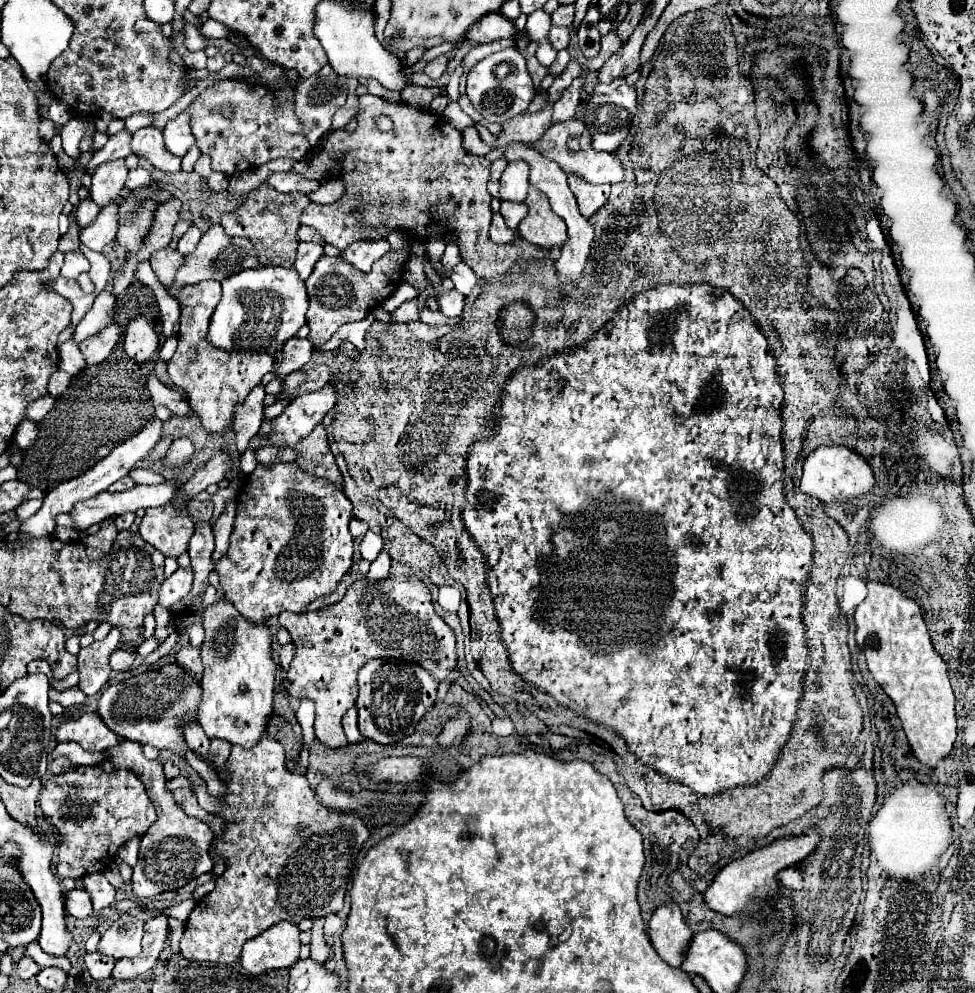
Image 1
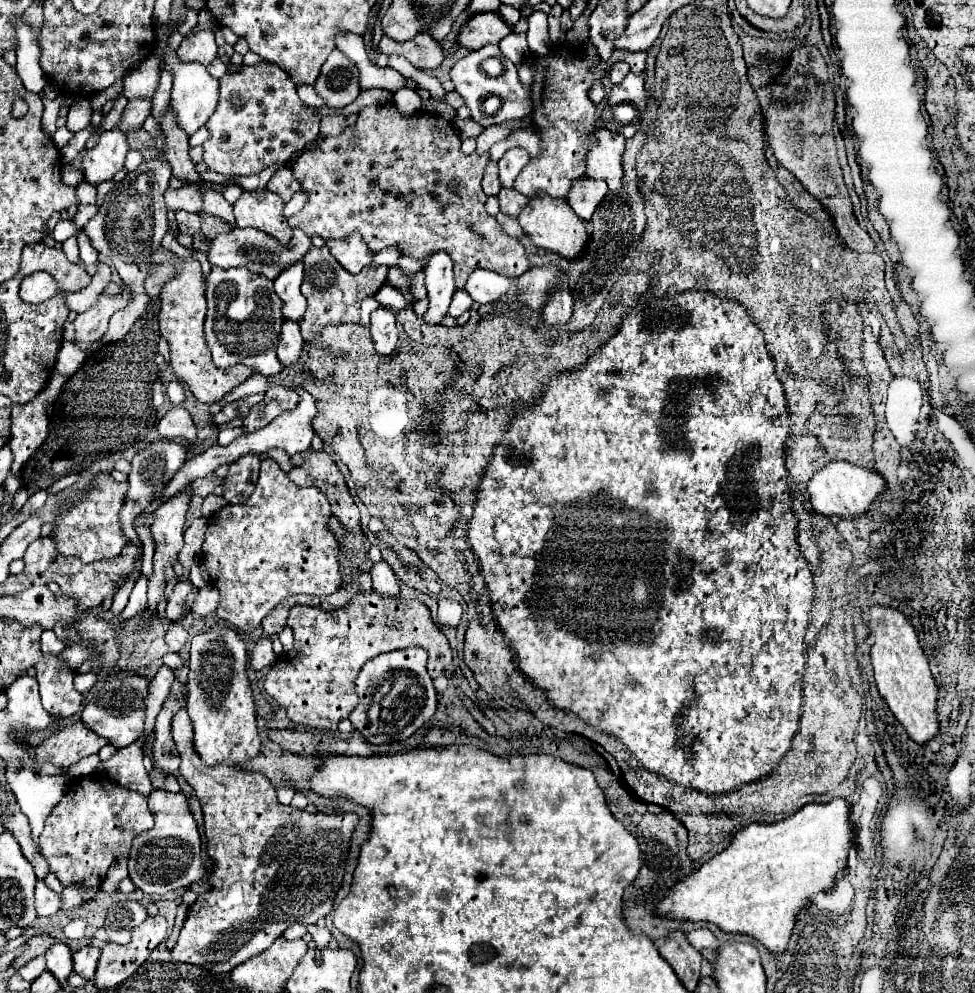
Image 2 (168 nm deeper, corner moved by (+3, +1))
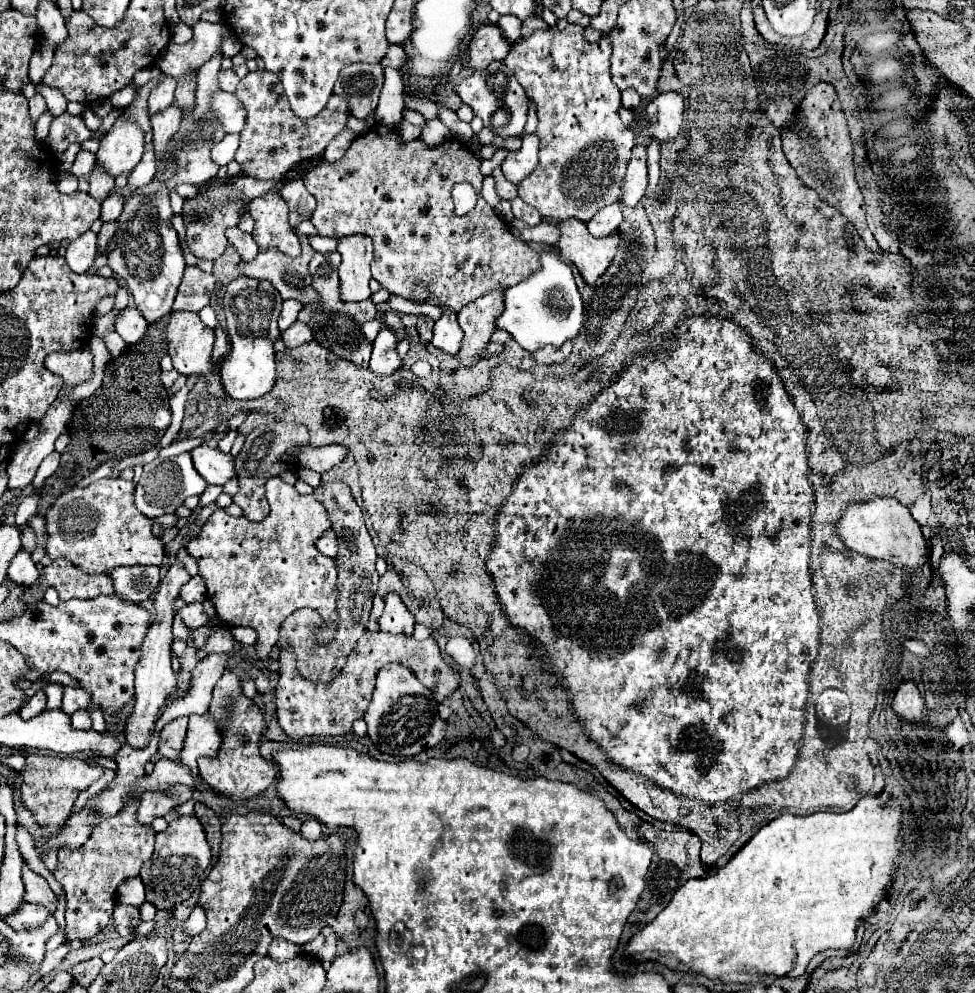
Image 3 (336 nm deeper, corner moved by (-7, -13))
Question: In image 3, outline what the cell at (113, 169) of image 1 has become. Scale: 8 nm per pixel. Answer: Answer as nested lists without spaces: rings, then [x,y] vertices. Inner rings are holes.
[[[120,108],[120,114],[112,128],[102,136],[98,162],[116,178],[124,172],[132,172],[144,152],[144,132],[128,118],[128,110]]]

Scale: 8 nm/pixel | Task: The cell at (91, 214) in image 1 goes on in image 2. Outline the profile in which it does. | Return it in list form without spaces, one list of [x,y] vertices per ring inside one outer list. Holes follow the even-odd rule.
[[[88,182],[76,186],[76,196],[78,196],[78,204],[96,204],[96,188]]]

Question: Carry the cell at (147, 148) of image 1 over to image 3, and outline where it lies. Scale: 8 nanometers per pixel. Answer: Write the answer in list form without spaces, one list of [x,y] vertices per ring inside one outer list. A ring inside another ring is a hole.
[[[196,22],[194,36],[188,44],[168,44],[168,48],[160,54],[158,66],[164,74],[180,78],[190,70],[198,70],[204,62],[208,62],[222,42],[222,26],[210,22]]]

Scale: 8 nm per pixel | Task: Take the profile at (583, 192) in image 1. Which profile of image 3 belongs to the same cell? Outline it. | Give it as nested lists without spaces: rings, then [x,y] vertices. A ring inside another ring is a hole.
[[[610,204],[606,208],[602,208],[590,222],[588,222],[588,230],[592,236],[610,236],[618,230],[620,222],[624,220],[622,216],[622,210],[620,210],[620,204]]]

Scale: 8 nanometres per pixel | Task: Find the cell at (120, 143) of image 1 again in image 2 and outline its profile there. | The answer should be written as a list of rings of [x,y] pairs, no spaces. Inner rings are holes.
[[[130,100],[116,130],[124,132],[124,136],[130,136],[132,132],[138,132],[144,124],[144,120],[150,116],[152,102],[150,100]]]

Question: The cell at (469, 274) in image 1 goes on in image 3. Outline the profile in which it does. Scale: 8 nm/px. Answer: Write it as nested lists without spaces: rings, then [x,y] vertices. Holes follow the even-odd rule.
[[[554,252],[540,254],[540,268],[524,282],[504,292],[504,312],[498,318],[498,328],[506,330],[526,350],[534,352],[548,344],[560,348],[564,342],[574,340],[582,328],[584,302],[574,282],[572,268],[562,262]]]

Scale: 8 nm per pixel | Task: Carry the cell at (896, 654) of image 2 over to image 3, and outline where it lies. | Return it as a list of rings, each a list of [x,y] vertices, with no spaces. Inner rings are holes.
[[[906,680],[900,684],[896,696],[894,696],[894,704],[892,704],[894,712],[900,714],[906,720],[920,720],[922,718],[922,710],[924,710],[924,698],[916,686],[916,682]]]

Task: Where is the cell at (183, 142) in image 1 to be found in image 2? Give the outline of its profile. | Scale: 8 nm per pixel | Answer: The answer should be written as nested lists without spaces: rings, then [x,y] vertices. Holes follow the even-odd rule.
[[[184,18],[180,20],[172,20],[166,34],[162,34],[158,38],[158,46],[164,50],[164,68],[172,74],[172,100],[170,100],[170,106],[172,106],[172,112],[176,116],[176,124],[188,134],[192,136],[198,128],[202,128],[208,120],[208,116],[214,112],[216,104],[218,104],[218,80],[212,78],[206,68],[198,62],[180,62],[180,58],[176,56],[174,50],[168,48],[168,40],[172,34],[176,34],[182,26]]]

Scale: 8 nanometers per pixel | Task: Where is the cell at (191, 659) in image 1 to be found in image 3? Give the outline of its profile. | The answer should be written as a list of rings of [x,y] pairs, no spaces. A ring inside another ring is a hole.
[[[174,786],[170,792],[166,794],[160,794],[160,792],[144,792],[142,798],[140,798],[140,808],[138,808],[138,822],[142,826],[152,826],[152,820],[158,818],[158,816],[166,816],[174,806],[186,802],[192,798],[192,792],[190,788],[186,786]]]

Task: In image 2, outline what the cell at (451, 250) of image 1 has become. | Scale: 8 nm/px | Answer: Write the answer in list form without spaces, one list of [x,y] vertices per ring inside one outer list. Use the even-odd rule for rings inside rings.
[[[436,252],[430,256],[424,272],[426,272],[424,282],[430,298],[430,306],[424,314],[424,320],[428,324],[440,324],[450,306],[450,298],[456,292],[452,258],[446,252]]]

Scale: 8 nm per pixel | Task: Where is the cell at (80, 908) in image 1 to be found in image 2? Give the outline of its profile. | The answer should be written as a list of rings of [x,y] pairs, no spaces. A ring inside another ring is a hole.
[[[38,880],[36,884],[36,912],[38,916],[52,916],[60,910],[62,896],[46,886],[44,880]]]

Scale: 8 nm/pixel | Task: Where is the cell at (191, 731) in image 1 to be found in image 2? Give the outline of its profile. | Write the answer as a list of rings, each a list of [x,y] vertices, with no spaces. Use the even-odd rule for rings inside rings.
[[[180,710],[174,720],[172,720],[172,736],[174,736],[174,742],[176,742],[176,748],[178,748],[178,754],[182,758],[182,764],[180,764],[180,774],[186,778],[186,782],[194,788],[196,792],[196,798],[200,800],[200,806],[202,806],[202,812],[204,812],[204,832],[206,832],[206,838],[208,838],[208,856],[212,858],[212,872],[208,874],[208,880],[212,884],[212,890],[206,892],[206,894],[200,894],[198,900],[190,906],[188,910],[188,918],[182,926],[182,932],[180,932],[180,938],[178,938],[178,944],[174,946],[172,950],[172,958],[178,960],[178,962],[188,962],[188,964],[196,964],[196,966],[202,966],[210,972],[230,972],[232,968],[236,968],[238,964],[242,964],[244,960],[264,952],[266,948],[270,948],[270,944],[292,924],[300,922],[300,924],[314,924],[318,922],[320,918],[328,916],[332,910],[334,910],[334,898],[336,898],[336,892],[342,884],[342,876],[344,876],[344,866],[346,866],[346,858],[348,858],[348,850],[350,850],[350,838],[352,838],[352,832],[358,824],[358,816],[352,814],[352,812],[344,812],[344,814],[310,814],[306,810],[300,810],[300,808],[294,808],[294,806],[282,806],[276,798],[276,790],[272,786],[272,782],[262,776],[262,772],[250,772],[250,770],[244,770],[244,768],[238,768],[238,766],[230,766],[230,764],[216,764],[216,766],[206,766],[202,764],[198,752],[194,750],[194,744],[192,744],[192,720],[188,720],[188,712],[186,710]]]

